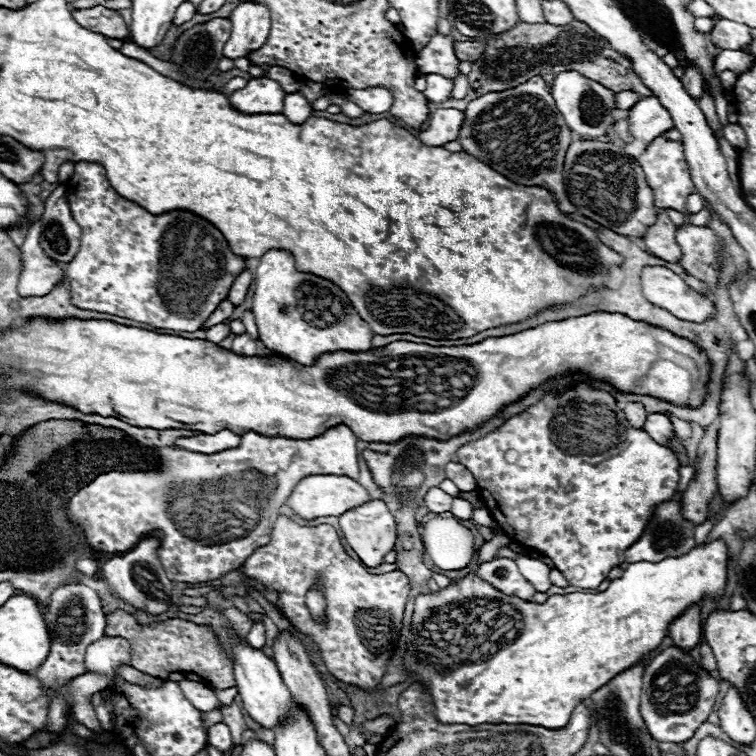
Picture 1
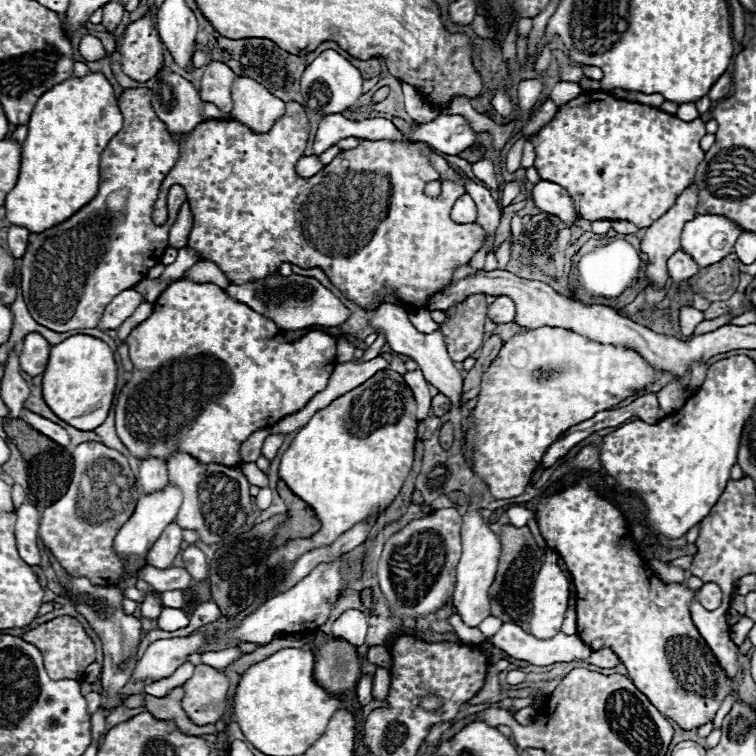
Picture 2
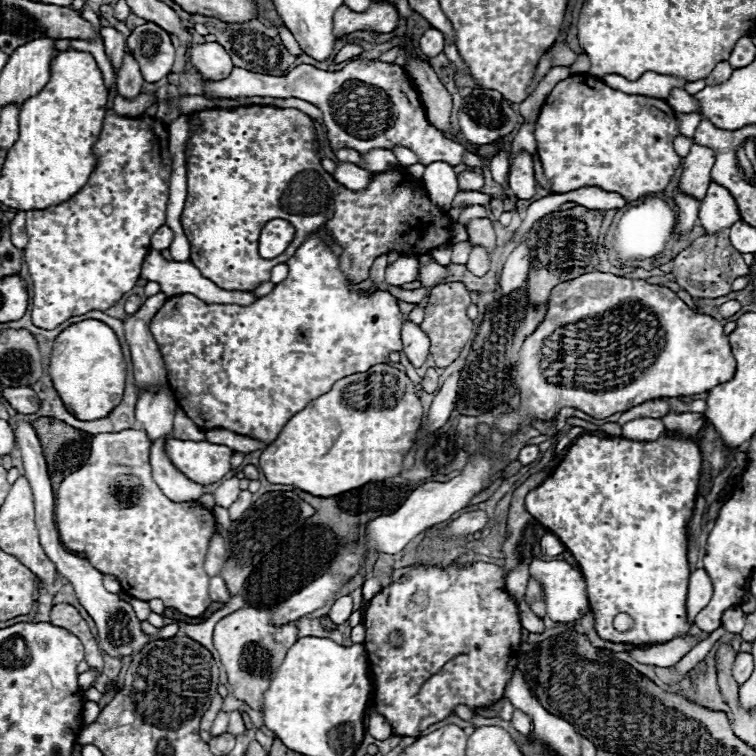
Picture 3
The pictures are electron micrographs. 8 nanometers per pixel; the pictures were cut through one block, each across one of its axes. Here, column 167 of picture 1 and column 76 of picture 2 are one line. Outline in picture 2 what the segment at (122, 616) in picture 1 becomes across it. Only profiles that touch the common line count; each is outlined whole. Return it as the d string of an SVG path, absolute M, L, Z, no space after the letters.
M58 616L58 618L50 620L50 622L46 622L46 624L40 624L34 630L22 634L22 638L40 648L40 652L44 656L44 666L46 666L48 676L52 680L62 680L62 678L78 680L78 678L84 676L88 664L92 664L94 658L96 658L94 642L86 636L82 624L72 616Z

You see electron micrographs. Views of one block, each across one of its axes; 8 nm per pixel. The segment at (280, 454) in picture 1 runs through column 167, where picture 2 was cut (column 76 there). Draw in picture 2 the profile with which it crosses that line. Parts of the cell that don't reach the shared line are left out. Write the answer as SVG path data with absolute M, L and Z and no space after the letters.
M82 442L72 450L72 460L74 474L68 492L44 510L40 538L70 574L114 586L126 570L126 562L114 552L114 538L136 506L136 478L128 458L100 442Z

